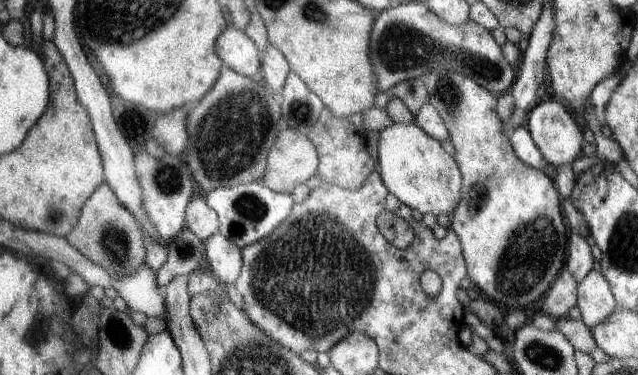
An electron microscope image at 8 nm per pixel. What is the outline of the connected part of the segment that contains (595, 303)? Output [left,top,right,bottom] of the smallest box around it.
[577,268,618,329]

